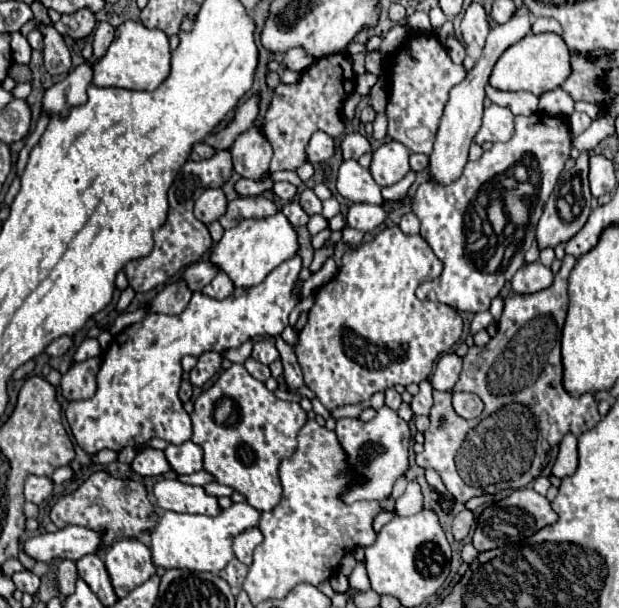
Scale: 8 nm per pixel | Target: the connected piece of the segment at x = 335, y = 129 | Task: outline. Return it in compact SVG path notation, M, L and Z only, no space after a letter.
M335 53L329 57L321 57L315 65L303 71L301 81L295 85L279 85L273 93L273 101L267 109L263 121L263 133L273 147L271 171L297 169L305 163L305 145L315 131L323 131L327 135L341 135L345 125L341 121L339 103L331 95L341 95L341 105L349 93L355 91L355 73L351 69L351 61L343 53Z

